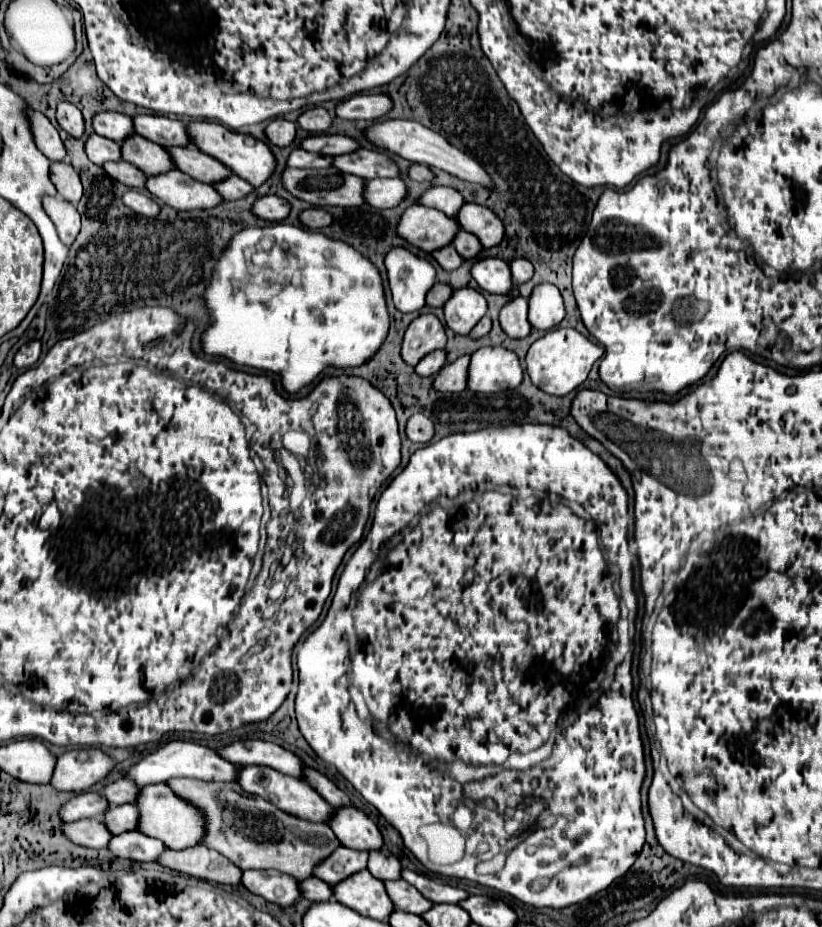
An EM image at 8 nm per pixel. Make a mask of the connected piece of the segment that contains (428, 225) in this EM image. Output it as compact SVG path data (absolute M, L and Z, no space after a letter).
M422 205L408 207L396 225L396 235L408 245L426 253L448 245L454 233L460 229L454 217L446 217L442 211Z

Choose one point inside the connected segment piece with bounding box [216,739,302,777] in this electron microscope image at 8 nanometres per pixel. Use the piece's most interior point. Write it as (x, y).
(252, 752)

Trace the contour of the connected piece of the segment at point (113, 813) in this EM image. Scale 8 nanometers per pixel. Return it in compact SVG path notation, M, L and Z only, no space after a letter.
M112 805L104 813L104 825L114 835L118 835L122 831L136 829L136 821L138 821L138 809L136 809L136 805L118 805L118 807Z

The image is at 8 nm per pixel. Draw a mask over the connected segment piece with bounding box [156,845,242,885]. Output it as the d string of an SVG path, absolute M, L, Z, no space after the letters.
M204 845L186 847L182 851L164 849L164 855L160 855L160 859L156 859L156 863L162 867L180 871L180 873L194 875L198 879L212 881L212 883L236 885L236 883L240 883L240 877L242 877L242 871L234 863L230 863L218 851L208 849Z

